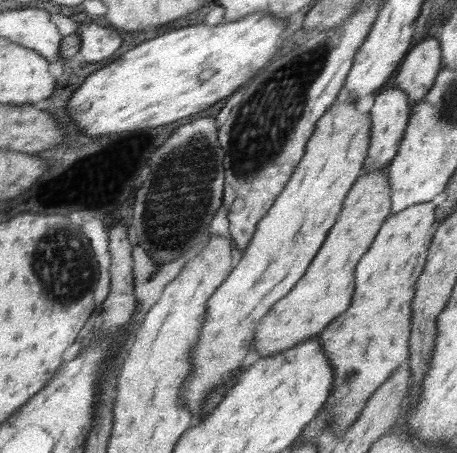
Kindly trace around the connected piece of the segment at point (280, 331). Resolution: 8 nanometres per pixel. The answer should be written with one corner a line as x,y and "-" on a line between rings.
387,169
374,170
370,173
361,174
355,181
352,189
347,193
335,224
330,228
329,234
323,241
321,248
317,251
315,258
310,262
305,274
265,314
265,322
260,322
261,326
257,326
257,342
254,342
254,344
255,352
257,352
260,358
282,353
284,350
299,344
301,341
319,335
325,326
349,308
356,285
354,272
357,263
365,252
369,250
383,221
390,215
390,210
391,196

